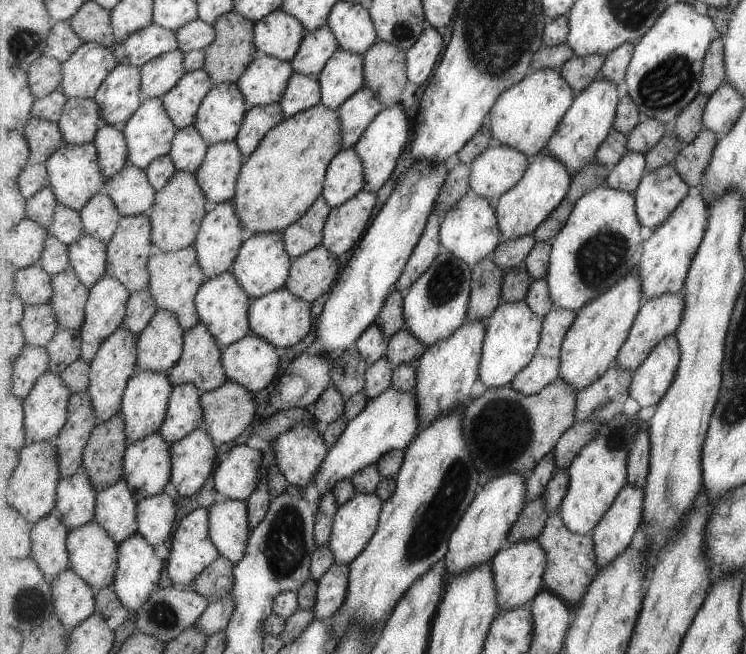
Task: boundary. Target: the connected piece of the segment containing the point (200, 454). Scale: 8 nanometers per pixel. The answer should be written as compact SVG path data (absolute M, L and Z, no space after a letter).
M203 428L194 430L183 440L171 445L171 454L174 462L172 484L182 496L197 494L215 470L215 442L211 435Z

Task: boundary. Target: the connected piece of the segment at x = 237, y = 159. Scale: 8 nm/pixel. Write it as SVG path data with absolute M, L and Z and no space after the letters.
M237 141L210 145L206 161L203 162L196 174L211 206L234 200L234 196L237 194L238 176L241 174L245 162L246 156Z

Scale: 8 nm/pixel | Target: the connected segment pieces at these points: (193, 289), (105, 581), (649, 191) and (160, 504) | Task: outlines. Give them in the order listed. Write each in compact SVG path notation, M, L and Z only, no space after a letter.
M187 247L178 251L161 251L156 250L150 260L151 282L150 294L153 301L158 304L159 309L173 311L183 325L186 332L189 329L194 329L202 318L198 313L196 298L199 289L205 284L208 279L204 268L198 256L198 250L193 247Z
M93 520L71 530L67 544L71 569L76 570L96 591L114 584L119 544L100 522Z
M674 165L646 172L634 194L643 241L650 239L653 230L660 227L694 191Z
M167 492L139 500L137 533L141 533L153 546L167 542L177 522L177 510L177 502Z

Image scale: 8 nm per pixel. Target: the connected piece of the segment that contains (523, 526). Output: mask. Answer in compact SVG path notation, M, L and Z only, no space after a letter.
M544 496L527 503L518 521L514 524L514 528L511 529L507 544L514 545L521 541L538 540L549 518L550 514L546 509Z

